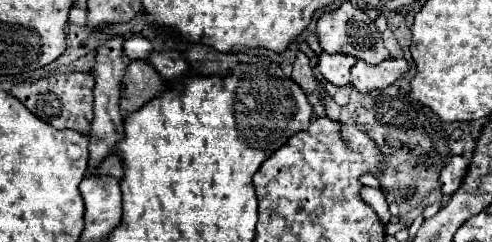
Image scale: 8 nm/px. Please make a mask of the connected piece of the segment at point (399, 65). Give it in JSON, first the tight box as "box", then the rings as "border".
{"box":[351,58,409,92],"border":[[[387,58],[385,62],[381,62],[381,66],[369,66],[367,62],[357,60],[351,70],[351,84],[361,92],[385,88],[393,84],[403,72],[407,72],[407,68],[409,66],[405,58]]]}

